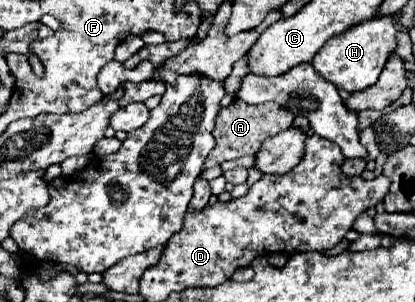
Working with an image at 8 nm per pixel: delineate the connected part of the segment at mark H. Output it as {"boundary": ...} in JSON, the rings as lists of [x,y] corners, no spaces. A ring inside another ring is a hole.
{"boundary":[[[379,16],[379,18],[359,24],[359,28],[355,26],[351,30],[343,32],[341,36],[335,36],[333,40],[329,40],[323,46],[323,50],[315,54],[311,64],[321,78],[335,84],[339,90],[359,92],[377,82],[377,78],[387,62],[387,56],[389,56],[389,52],[395,50],[395,46],[397,46],[397,42],[395,42],[395,28],[393,28],[391,16]]]}

